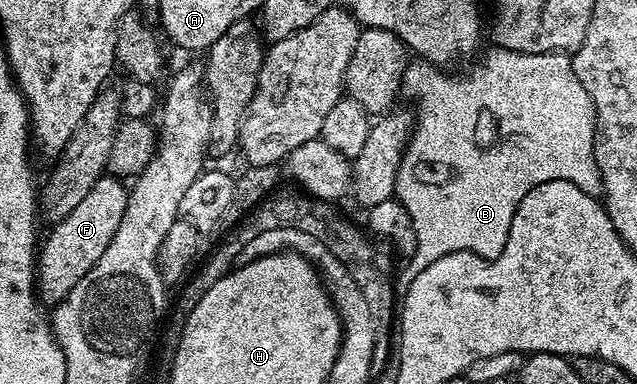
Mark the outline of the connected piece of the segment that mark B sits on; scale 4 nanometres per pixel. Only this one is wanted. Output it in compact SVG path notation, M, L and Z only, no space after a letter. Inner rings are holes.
M503 49L493 50L493 55L488 55L484 59L484 64L481 67L473 69L469 75L447 75L447 70L441 69L439 66L433 65L427 61L412 61L409 62L406 73L404 74L404 85L402 88L403 94L409 95L410 98L416 99L416 111L414 110L414 126L412 128L412 138L408 141L408 146L404 148L404 156L400 162L398 169L398 177L396 178L396 193L395 198L399 199L400 203L406 209L406 213L410 213L410 221L414 221L414 233L418 237L418 245L414 249L414 253L410 256L412 267L408 267L404 272L399 272L398 283L401 288L408 288L412 284L412 278L418 273L422 273L422 269L426 269L426 265L430 265L434 261L438 261L438 257L446 257L450 253L458 253L459 251L469 251L483 259L497 259L502 253L502 249L508 240L510 233L510 225L514 221L514 213L518 209L518 205L522 201L522 197L526 197L526 193L530 193L530 189L534 189L538 185L542 185L546 181L570 181L574 185L578 185L578 189L582 189L582 193L587 195L599 196L602 188L600 185L600 170L598 169L598 161L594 157L594 141L596 140L596 110L594 109L594 101L590 101L590 93L586 93L586 85L582 85L582 81L578 79L578 73L572 68L571 58L564 53L553 53L551 55L531 55L530 53L518 53L517 51L506 51Z

